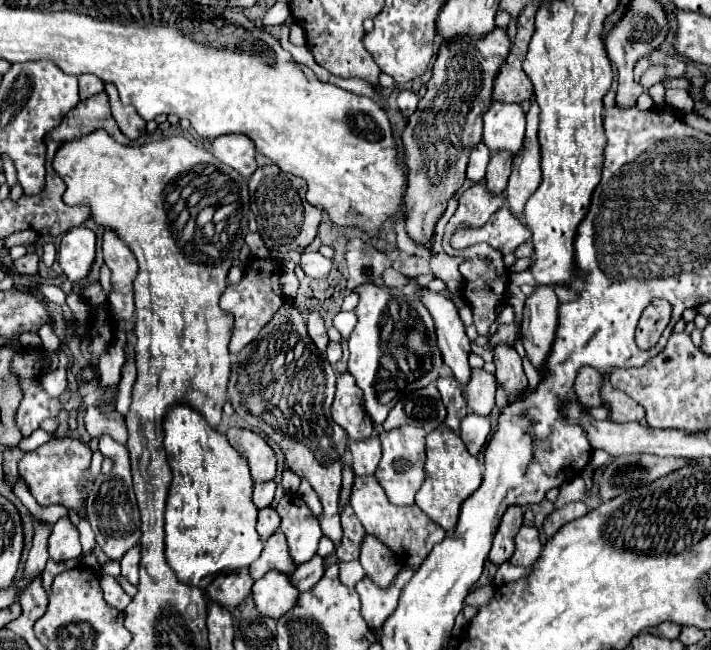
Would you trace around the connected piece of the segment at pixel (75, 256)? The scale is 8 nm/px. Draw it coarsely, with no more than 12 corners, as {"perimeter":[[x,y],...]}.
{"perimeter":[[88,227],[62,235],[58,263],[78,285],[90,271],[96,235]]}

